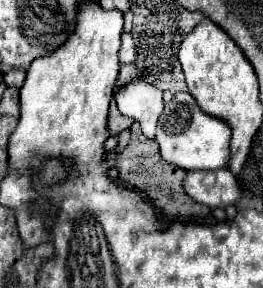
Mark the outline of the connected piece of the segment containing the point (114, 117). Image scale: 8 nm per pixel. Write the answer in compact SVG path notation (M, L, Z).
M112 100L112 104L110 104L110 114L108 114L108 134L110 134L110 136L118 136L122 130L128 130L128 128L132 126L132 122L134 122L134 120L130 120L130 118L126 118L126 116L122 116L122 114L118 112L116 102Z

